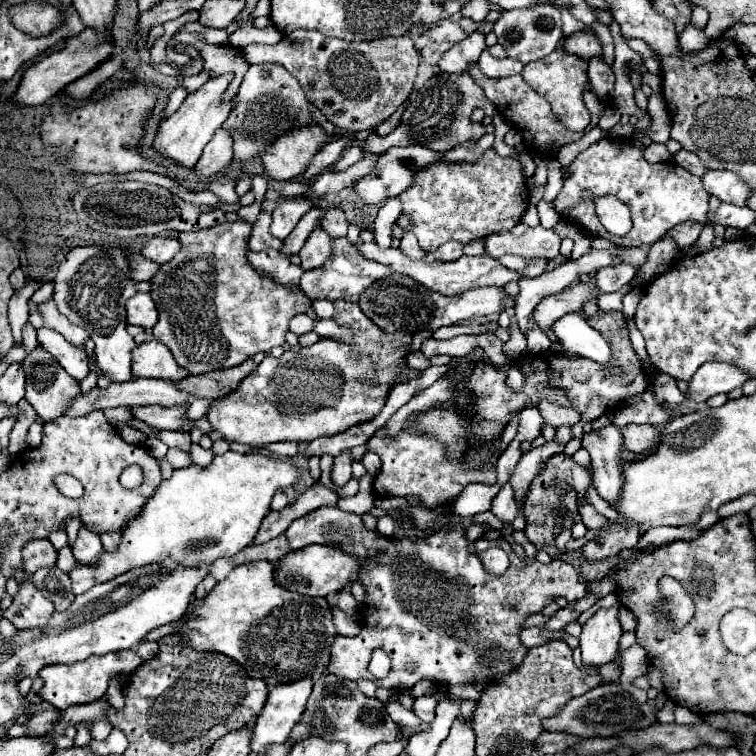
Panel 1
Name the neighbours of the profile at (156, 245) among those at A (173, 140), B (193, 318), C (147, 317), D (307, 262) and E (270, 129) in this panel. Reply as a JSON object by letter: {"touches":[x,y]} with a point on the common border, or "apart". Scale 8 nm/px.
{"A":"apart","B":{"touches":[176,253]},"C":"apart","D":"apart","E":"apart"}

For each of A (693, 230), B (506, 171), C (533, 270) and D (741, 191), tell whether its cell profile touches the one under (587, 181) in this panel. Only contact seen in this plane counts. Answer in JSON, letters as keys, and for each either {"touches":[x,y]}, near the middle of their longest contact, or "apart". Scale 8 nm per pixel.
{"A":{"touches":[683,222]},"B":"apart","C":"apart","D":{"touches":[703,186]}}

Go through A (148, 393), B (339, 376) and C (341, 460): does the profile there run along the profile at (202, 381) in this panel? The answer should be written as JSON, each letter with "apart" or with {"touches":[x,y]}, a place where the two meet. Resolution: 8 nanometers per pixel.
{"A":{"touches":[183,390]},"B":{"touches":[237,386]},"C":"apart"}

